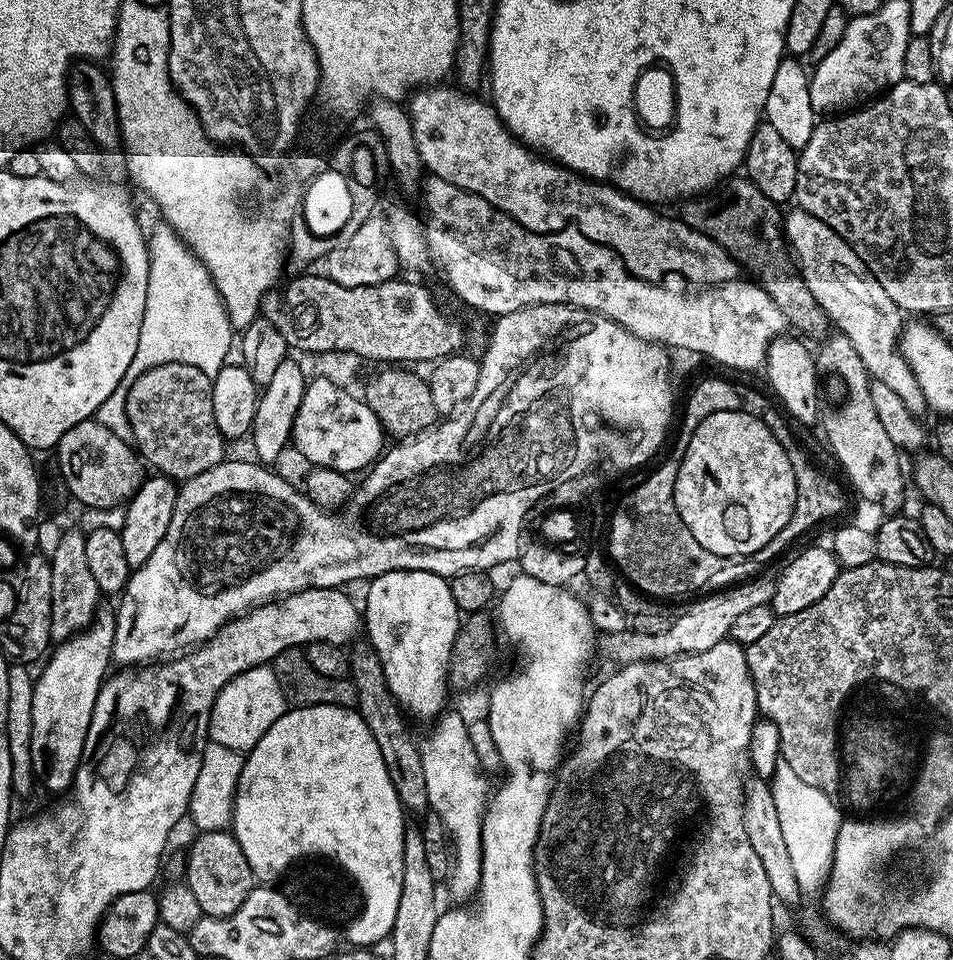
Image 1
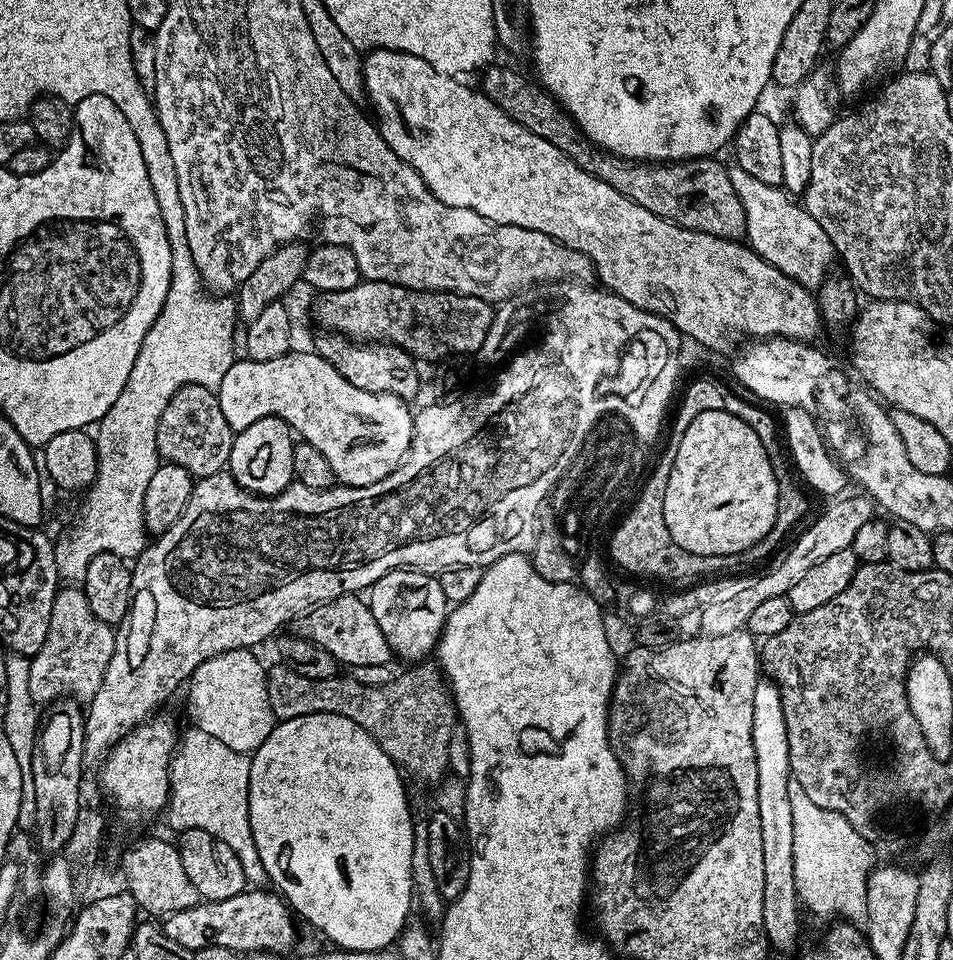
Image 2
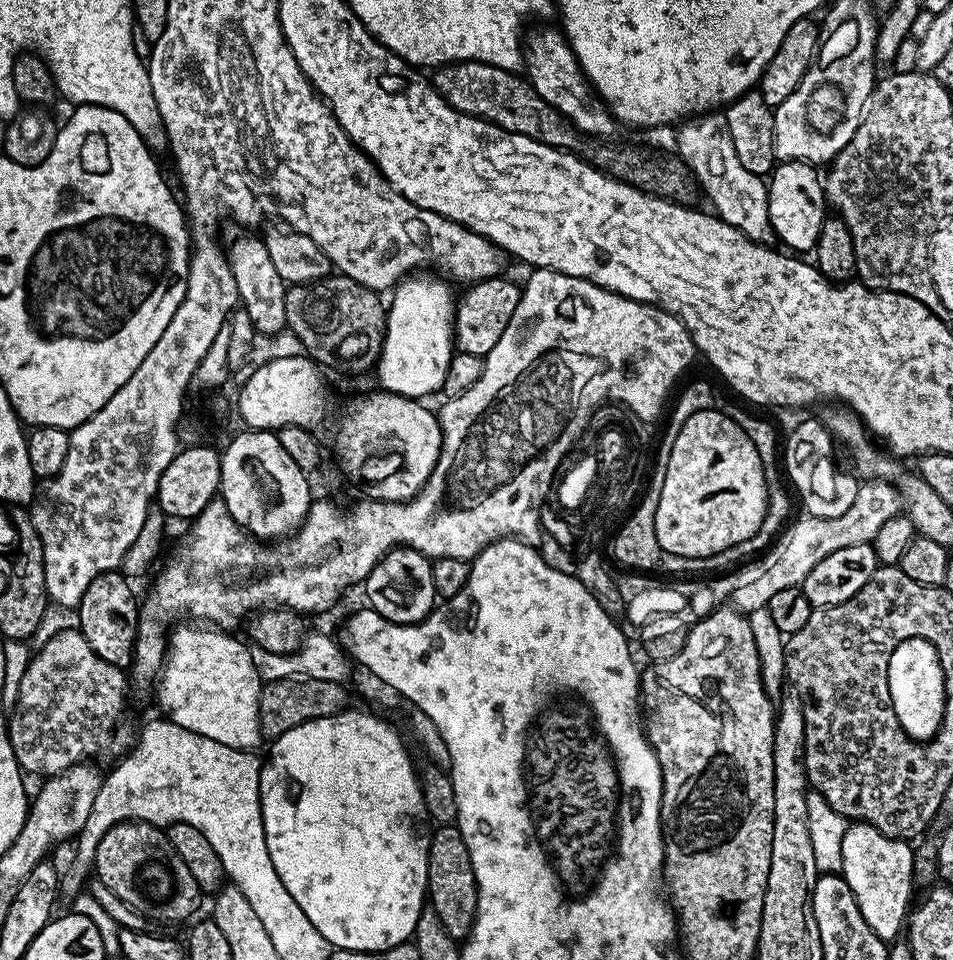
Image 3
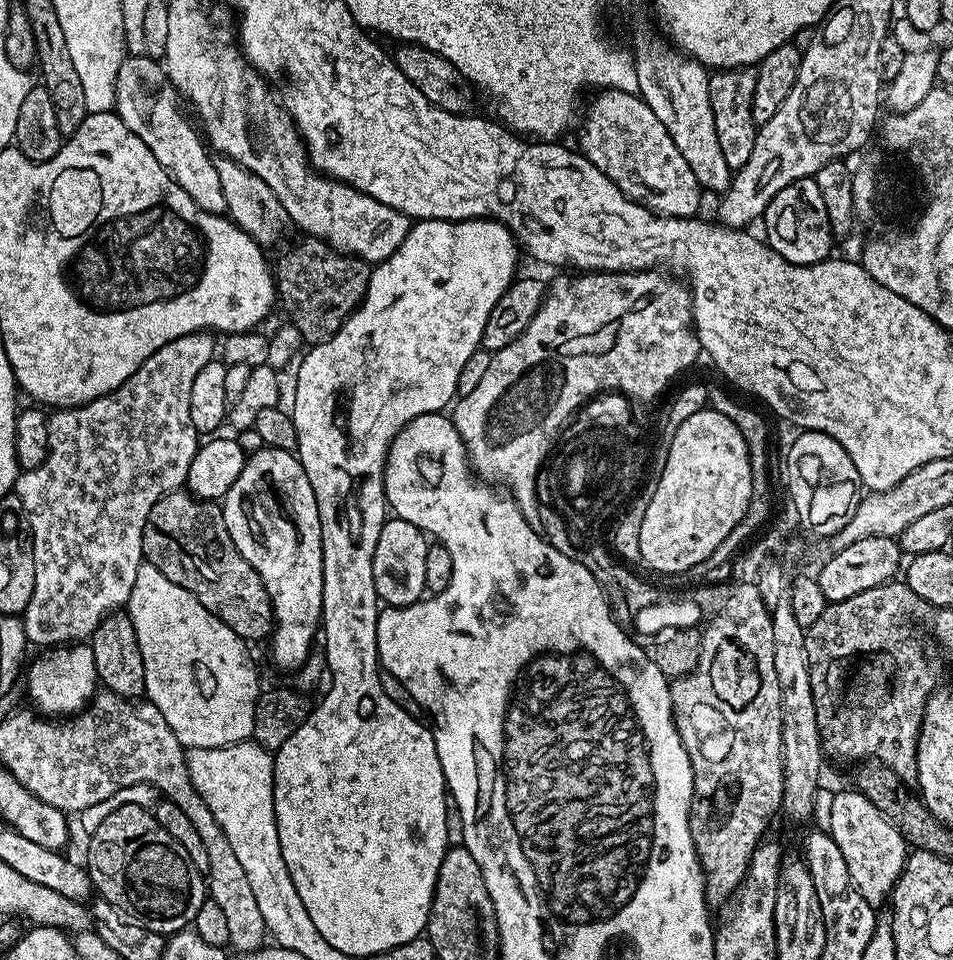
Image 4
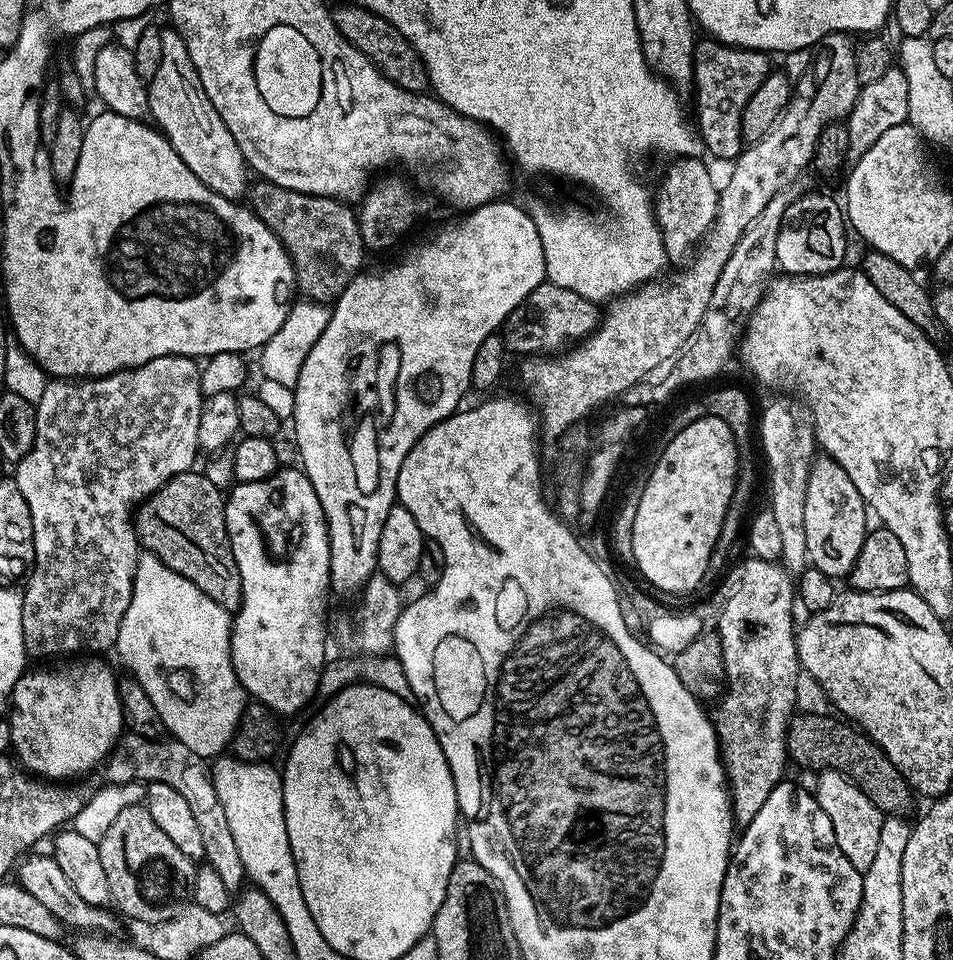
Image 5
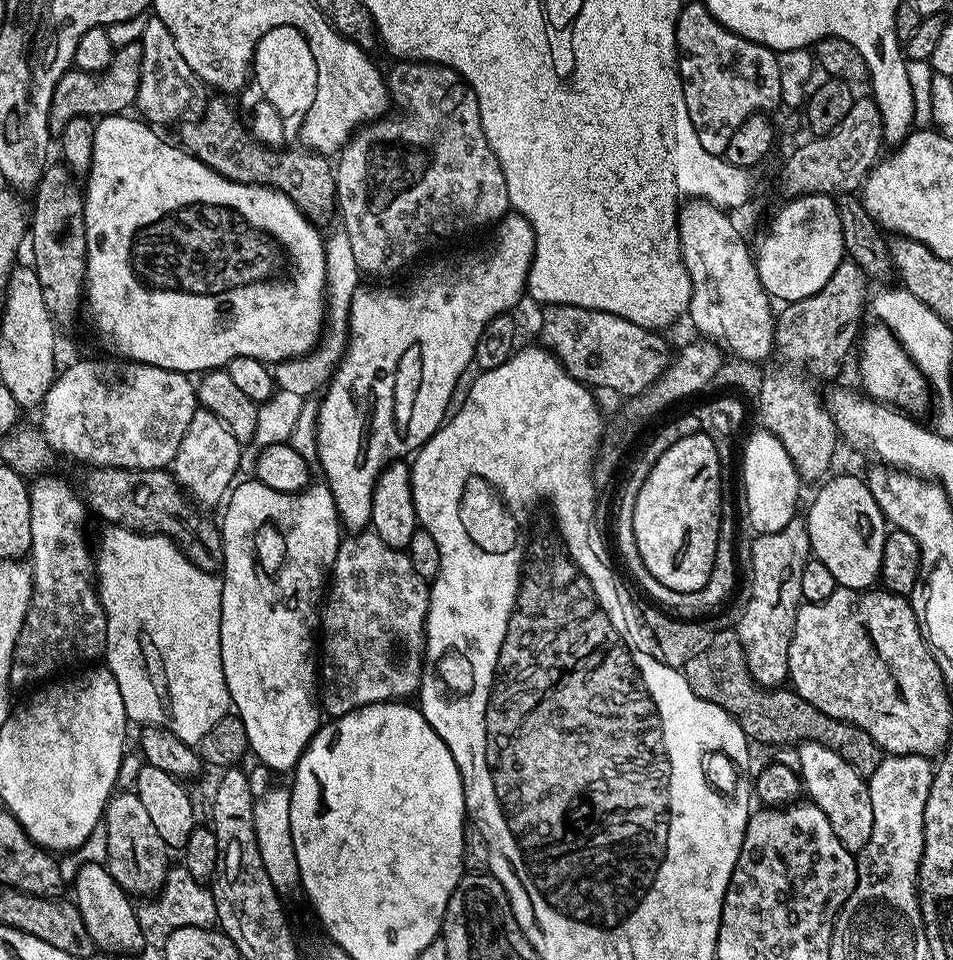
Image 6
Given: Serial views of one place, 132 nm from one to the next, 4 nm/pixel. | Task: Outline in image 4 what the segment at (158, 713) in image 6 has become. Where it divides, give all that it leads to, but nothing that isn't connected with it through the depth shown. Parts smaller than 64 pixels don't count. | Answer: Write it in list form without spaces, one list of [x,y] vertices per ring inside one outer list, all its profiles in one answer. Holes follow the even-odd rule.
[[[147,562],[140,565],[138,578],[134,578],[134,590],[128,599],[126,611],[134,622],[134,634],[138,634],[138,650],[142,650],[147,699],[162,710],[162,718],[170,722],[170,730],[176,732],[178,742],[191,750],[225,748],[231,744],[241,744],[243,740],[252,740],[256,700],[262,685],[246,641],[215,614],[208,612],[190,590],[170,582],[162,571]]]

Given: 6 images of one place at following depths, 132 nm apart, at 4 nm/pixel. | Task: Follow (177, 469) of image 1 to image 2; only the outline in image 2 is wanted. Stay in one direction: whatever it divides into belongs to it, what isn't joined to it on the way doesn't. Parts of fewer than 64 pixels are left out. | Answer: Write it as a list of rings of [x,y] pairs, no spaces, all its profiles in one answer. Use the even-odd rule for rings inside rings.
[[[197,384],[182,386],[173,394],[156,427],[156,449],[161,461],[182,466],[194,478],[225,471],[233,439],[233,430],[222,415],[219,395]]]

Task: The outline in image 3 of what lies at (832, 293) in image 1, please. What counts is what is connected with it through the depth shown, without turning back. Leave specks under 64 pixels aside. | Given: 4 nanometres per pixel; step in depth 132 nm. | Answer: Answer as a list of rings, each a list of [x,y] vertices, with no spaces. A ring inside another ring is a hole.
[[[700,114],[688,118],[675,129],[676,148],[679,159],[683,160],[692,173],[699,187],[708,194],[708,200],[713,204],[715,215],[725,220],[730,226],[742,230],[752,240],[771,245],[774,240],[770,210],[768,209],[768,186],[765,177],[750,174],[742,162],[738,162],[738,153],[734,150],[734,138],[730,138],[730,126],[723,114]]]

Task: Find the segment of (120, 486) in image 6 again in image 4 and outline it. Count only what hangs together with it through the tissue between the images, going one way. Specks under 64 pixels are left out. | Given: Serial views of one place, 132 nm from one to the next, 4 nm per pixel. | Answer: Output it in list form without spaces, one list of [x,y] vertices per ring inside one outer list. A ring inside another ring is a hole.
[[[177,490],[154,502],[142,534],[142,550],[147,563],[154,565],[170,582],[188,589],[222,622],[247,643],[269,639],[275,623],[272,600],[261,575],[243,558],[226,527],[223,507],[217,501],[202,500],[186,490]]]

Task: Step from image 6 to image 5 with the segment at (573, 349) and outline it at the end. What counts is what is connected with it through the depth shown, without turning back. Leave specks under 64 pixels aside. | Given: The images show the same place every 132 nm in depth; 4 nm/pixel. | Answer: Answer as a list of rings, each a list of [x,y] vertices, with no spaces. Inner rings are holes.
[[[547,282],[539,284],[504,321],[502,335],[505,349],[509,353],[521,352],[524,358],[537,354],[559,354],[590,336],[601,315],[597,301],[582,298],[582,294],[574,294],[574,290],[566,290],[562,286]]]

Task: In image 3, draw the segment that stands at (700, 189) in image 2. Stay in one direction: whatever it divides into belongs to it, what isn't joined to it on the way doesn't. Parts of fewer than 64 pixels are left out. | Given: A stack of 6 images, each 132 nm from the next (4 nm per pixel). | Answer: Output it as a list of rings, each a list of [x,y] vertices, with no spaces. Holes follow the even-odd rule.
[[[456,60],[453,64],[445,64],[433,71],[430,83],[436,93],[454,110],[476,116],[480,120],[488,120],[505,128],[507,132],[517,132],[526,138],[541,140],[565,152],[575,152],[581,160],[587,160],[595,168],[613,176],[615,180],[623,180],[625,184],[633,184],[653,196],[661,196],[663,200],[674,200],[677,204],[691,205],[698,194],[698,184],[687,165],[679,158],[673,160],[656,160],[652,152],[639,152],[636,148],[619,148],[616,142],[605,142],[600,138],[585,138],[571,124],[562,122],[560,111],[546,98],[542,98],[534,90],[534,86],[519,71],[511,72],[481,60]]]

